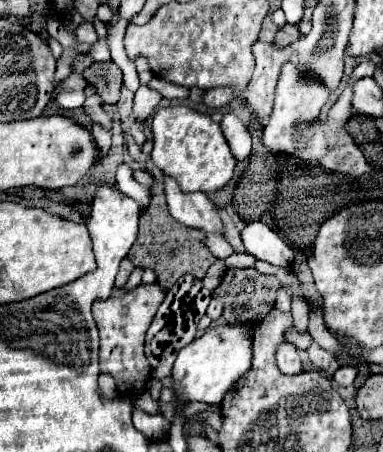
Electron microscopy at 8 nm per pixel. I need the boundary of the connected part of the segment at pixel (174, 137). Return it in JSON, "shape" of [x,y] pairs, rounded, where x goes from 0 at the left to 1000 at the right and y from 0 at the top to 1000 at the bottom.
{"shape":[[[488,235],[415,239],[399,257],[399,336],[394,358],[431,385],[462,398],[483,429],[499,425],[567,425],[608,389],[619,354],[608,350],[598,319],[577,292],[577,279],[551,257],[509,248]]]}

